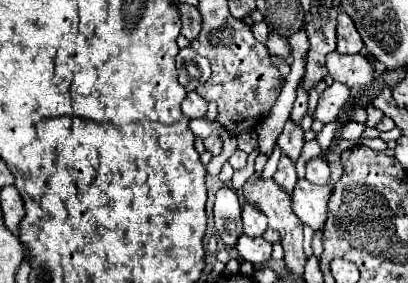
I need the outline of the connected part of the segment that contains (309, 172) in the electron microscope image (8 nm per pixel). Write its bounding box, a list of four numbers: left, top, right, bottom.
[306,158,330,184]

